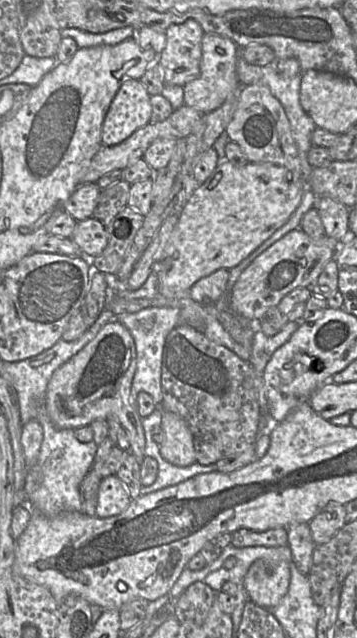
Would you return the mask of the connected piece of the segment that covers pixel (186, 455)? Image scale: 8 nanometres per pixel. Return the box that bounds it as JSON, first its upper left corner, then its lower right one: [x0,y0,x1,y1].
[159,411,197,467]

